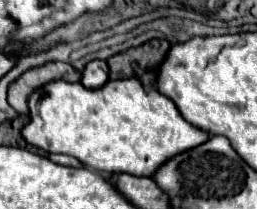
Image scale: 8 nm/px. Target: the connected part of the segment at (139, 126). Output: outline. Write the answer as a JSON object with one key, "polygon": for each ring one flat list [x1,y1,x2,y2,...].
{"polygon":[[122,79,108,81,100,89,86,89,82,83,66,83,52,81,38,91,34,91,28,99,30,105,30,123,22,129,22,135,28,143,48,151,48,153,64,153,80,159,86,167,92,167,102,173,130,173,136,177,152,177,170,155,178,155,178,151,188,151,188,147,198,147,210,139,208,131,202,131,188,123,172,99,162,95,156,89,146,91,138,79]]}

